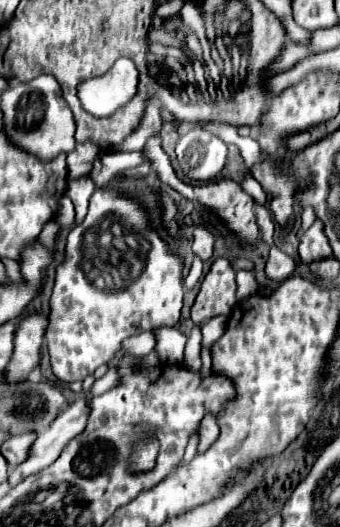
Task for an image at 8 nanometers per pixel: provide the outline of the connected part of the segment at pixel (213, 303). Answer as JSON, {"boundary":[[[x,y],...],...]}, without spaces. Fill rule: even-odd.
{"boundary":[[[215,259],[201,283],[201,291],[191,307],[193,323],[205,323],[215,315],[229,315],[235,299],[235,269],[229,259]]]}

